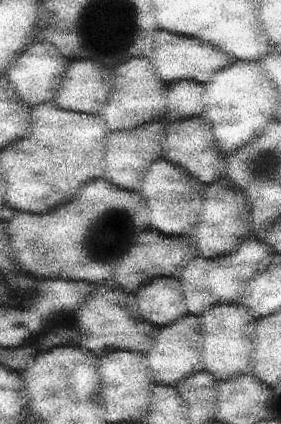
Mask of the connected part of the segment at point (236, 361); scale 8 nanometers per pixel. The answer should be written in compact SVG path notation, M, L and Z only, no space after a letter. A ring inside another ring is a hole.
M215 305L211 313L203 317L203 337L207 337L207 347L203 347L203 368L217 380L230 380L254 369L255 325L247 325L247 317L251 317L251 313L245 311L247 309L235 309L233 305ZM215 357L218 361L209 361Z

